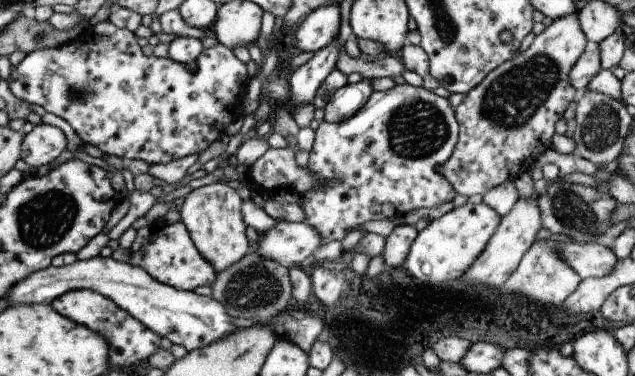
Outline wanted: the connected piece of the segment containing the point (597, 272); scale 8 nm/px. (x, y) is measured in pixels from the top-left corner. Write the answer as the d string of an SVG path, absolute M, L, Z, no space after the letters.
M567 242L558 248L558 252L581 279L600 278L611 273L618 260L611 246L605 247L596 243L579 245L575 242Z

